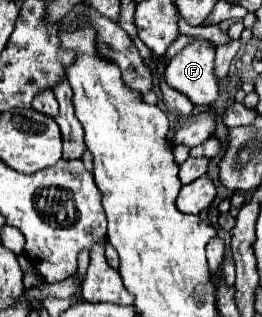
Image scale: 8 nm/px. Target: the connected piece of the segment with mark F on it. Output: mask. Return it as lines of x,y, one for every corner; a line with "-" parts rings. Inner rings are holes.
194,37
166,67
166,83
190,97
194,105
210,105
218,97
214,49
210,41

